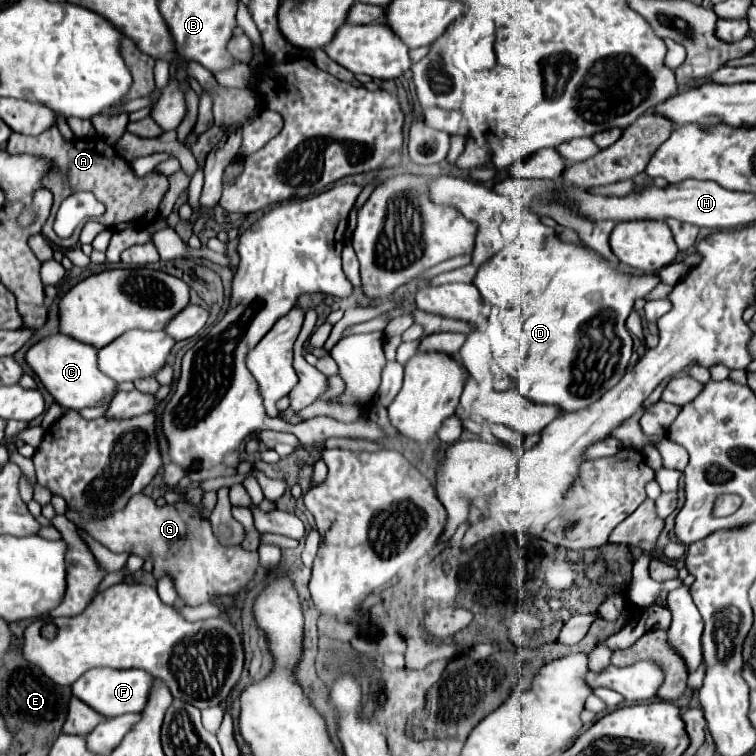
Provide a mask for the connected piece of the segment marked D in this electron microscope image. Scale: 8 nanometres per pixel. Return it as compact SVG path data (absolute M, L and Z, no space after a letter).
M522 209L520 237L484 263L472 279L482 299L500 311L504 331L520 345L520 367L504 371L514 377L526 399L552 403L566 411L592 405L620 381L632 357L632 335L626 329L626 319L634 301L648 295L658 283L660 279L652 275L628 275L612 269L608 261L588 245L562 241L554 229L542 225L530 209Z

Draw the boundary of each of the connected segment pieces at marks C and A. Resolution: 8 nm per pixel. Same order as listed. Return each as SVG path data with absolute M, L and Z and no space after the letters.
M56 333L40 339L26 351L26 363L44 389L54 397L54 401L64 409L84 409L102 405L112 399L116 393L116 383L98 371L96 367L96 349L92 345L80 343L68 335Z
M50 127L48 131L40 133L38 137L28 137L28 135L20 135L20 133L12 133L8 139L8 153L34 153L34 155L48 155L54 165L56 165L56 175L50 175L46 179L46 189L52 191L54 203L51 213L42 228L43 235L32 235L28 239L28 245L32 249L32 253L40 259L52 259L52 247L46 241L54 241L56 246L63 249L70 249L77 245L82 228L76 229L74 235L67 239L60 239L54 232L53 223L60 203L76 193L76 191L90 191L94 193L104 205L106 205L106 213L102 215L102 223L106 227L116 227L116 231L122 231L126 227L146 227L148 223L152 223L158 217L158 205L164 197L164 193L168 191L168 179L166 175L158 175L156 171L152 171L152 175L144 175L138 177L134 175L130 163L118 155L108 143L104 143L104 139L100 137L92 137L92 139L64 139L58 131L58 127Z

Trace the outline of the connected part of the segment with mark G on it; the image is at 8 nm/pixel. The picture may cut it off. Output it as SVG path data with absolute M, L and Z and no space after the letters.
M216 491L204 493L202 501L198 505L188 503L188 501L178 501L174 505L164 505L164 507L158 507L152 497L138 493L128 501L124 511L116 511L114 515L108 515L106 519L84 521L84 519L80 519L80 515L76 511L66 511L66 517L70 521L78 523L82 529L86 529L98 543L102 543L104 547L108 547L114 553L132 553L132 555L140 555L144 561L150 559L154 563L152 575L156 579L162 579L164 575L170 577L174 581L178 597L186 605L196 607L196 605L202 605L202 603L210 603L220 595L236 595L238 591L242 591L252 581L256 567L258 567L258 553L256 551L248 551L242 545L224 547L216 539L212 525L210 525L210 513L212 513L214 505L216 505Z

